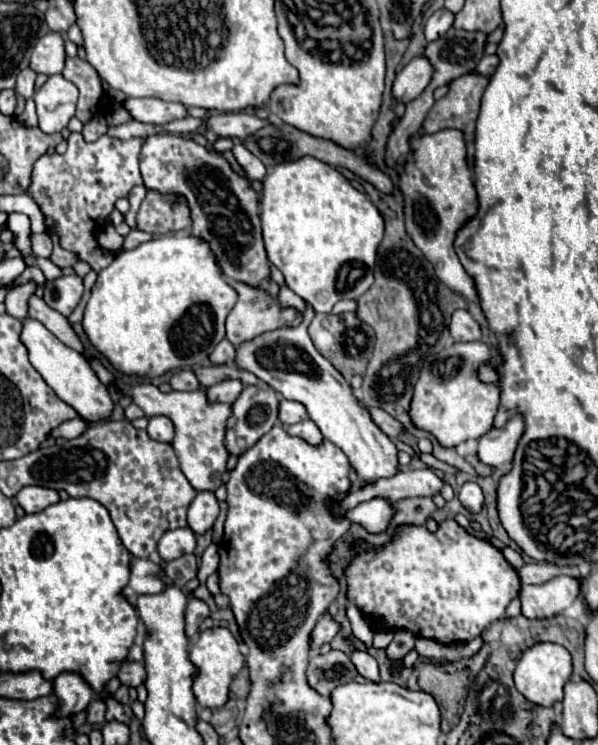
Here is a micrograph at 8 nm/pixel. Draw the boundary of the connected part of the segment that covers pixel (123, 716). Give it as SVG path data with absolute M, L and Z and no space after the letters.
M108 698L108 700L106 700L106 706L108 706L108 712L106 712L106 722L118 720L118 722L130 724L130 720L134 718L134 714L132 714L130 706L120 704L120 702L116 702L114 698Z

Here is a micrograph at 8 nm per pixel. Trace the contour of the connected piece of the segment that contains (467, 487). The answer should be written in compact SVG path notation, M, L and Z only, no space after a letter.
M466 482L462 488L460 488L460 494L458 494L462 506L466 510L470 510L472 514L480 512L482 506L484 506L484 494L482 494L482 488L476 484L476 482Z

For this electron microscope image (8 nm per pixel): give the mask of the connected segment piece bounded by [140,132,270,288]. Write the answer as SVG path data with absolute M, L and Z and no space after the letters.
M164 132L144 138L140 152L140 172L146 188L186 196L192 210L190 234L204 238L212 246L216 260L228 278L256 288L266 284L270 278L270 266L262 242L256 192L230 168L222 156L212 154L190 138Z

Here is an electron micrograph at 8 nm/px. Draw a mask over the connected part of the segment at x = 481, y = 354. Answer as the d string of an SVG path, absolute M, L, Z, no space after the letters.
M456 342L454 346L426 358L410 406L412 422L418 428L432 432L446 448L458 446L470 438L484 436L492 428L500 406L500 386L482 382L478 378L478 368L486 362L494 370L500 368L492 348L484 342Z

